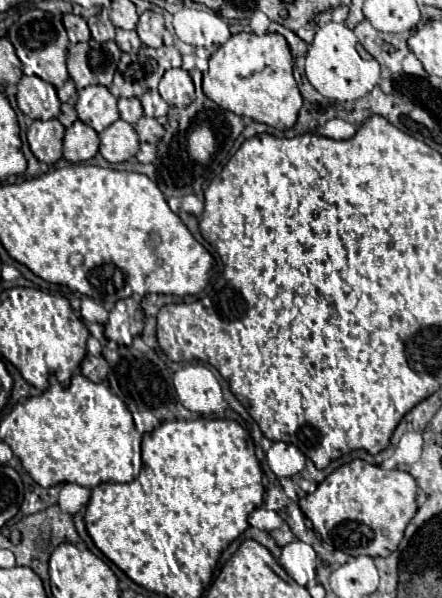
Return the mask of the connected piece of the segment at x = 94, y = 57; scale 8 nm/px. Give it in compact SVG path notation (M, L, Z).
M76 43L68 47L68 73L76 89L82 91L88 85L110 87L118 67L120 49L116 43Z

